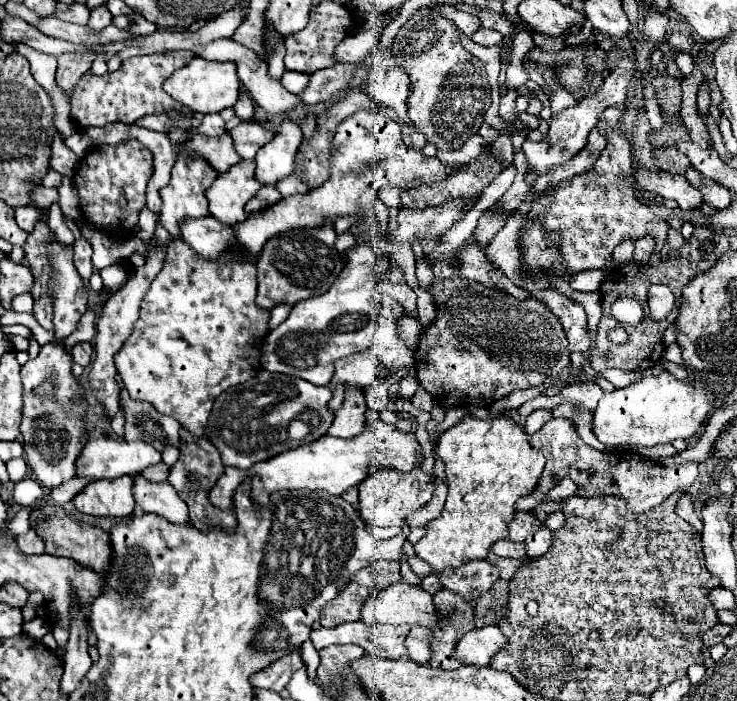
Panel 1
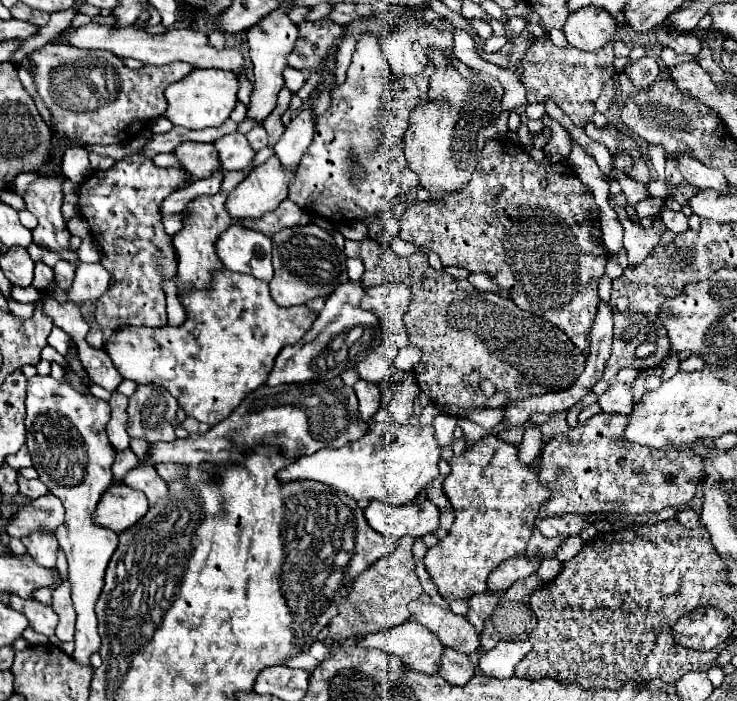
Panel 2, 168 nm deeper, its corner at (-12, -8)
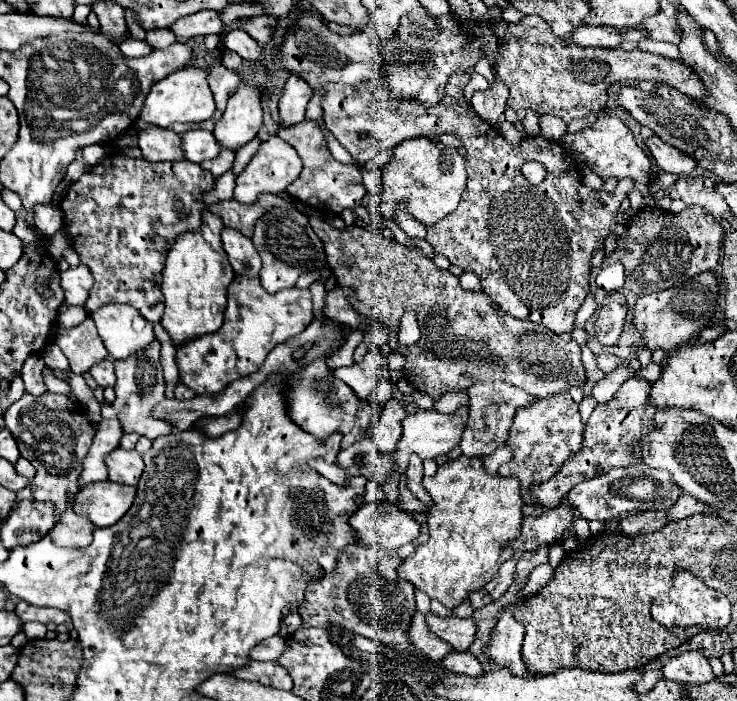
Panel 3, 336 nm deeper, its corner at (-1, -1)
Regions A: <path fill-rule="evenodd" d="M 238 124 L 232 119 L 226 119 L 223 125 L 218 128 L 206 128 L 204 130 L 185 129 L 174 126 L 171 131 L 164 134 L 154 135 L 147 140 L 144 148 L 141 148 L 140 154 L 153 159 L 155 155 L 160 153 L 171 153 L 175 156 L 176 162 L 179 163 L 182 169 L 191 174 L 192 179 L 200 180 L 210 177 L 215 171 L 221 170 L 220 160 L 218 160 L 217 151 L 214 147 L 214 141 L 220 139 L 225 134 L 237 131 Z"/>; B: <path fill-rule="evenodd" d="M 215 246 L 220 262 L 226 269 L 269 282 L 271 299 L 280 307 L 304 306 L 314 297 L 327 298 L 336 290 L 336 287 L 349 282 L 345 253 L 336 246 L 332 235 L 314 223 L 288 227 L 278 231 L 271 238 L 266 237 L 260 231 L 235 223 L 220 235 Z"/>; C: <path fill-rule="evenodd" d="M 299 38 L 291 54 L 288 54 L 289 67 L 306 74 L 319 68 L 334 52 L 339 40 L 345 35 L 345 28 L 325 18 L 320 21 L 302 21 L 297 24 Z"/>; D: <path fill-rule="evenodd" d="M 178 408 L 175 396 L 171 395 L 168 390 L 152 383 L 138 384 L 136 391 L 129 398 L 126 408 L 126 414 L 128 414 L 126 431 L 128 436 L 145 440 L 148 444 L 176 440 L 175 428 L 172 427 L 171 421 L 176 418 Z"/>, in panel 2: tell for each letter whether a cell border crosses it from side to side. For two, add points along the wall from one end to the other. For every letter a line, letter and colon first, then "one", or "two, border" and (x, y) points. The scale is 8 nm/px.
A: two, border (213, 144), (205, 141), (185, 140), (180, 142), (171, 152)
B: two, border (271, 238), (270, 260), (273, 273), (269, 282)
C: one
D: one

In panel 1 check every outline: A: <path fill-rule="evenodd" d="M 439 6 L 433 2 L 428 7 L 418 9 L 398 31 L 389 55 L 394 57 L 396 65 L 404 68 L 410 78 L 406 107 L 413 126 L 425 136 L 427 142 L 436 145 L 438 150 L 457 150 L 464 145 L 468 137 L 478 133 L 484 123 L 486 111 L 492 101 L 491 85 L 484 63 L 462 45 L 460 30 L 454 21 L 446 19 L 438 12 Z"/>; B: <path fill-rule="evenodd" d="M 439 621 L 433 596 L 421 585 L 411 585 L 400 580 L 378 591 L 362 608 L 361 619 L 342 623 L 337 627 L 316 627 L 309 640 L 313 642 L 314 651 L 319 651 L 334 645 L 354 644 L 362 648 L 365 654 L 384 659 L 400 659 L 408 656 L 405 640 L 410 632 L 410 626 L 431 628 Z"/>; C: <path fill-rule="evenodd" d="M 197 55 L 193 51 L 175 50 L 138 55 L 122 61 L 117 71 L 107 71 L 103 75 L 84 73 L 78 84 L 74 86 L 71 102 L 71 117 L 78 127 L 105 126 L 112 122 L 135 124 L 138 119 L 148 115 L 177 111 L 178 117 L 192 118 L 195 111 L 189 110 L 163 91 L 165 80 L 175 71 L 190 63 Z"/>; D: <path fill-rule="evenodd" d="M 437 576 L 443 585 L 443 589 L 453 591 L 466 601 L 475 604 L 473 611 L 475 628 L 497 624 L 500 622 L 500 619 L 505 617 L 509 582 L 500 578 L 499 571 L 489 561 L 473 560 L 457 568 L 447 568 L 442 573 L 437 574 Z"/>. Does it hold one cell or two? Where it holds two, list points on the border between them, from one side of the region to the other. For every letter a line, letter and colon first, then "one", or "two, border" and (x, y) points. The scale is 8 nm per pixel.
A: one
B: two, border (361, 617), (370, 624), (404, 624), (409, 626)
C: one
D: two, border (499, 578), (485, 593), (473, 602)

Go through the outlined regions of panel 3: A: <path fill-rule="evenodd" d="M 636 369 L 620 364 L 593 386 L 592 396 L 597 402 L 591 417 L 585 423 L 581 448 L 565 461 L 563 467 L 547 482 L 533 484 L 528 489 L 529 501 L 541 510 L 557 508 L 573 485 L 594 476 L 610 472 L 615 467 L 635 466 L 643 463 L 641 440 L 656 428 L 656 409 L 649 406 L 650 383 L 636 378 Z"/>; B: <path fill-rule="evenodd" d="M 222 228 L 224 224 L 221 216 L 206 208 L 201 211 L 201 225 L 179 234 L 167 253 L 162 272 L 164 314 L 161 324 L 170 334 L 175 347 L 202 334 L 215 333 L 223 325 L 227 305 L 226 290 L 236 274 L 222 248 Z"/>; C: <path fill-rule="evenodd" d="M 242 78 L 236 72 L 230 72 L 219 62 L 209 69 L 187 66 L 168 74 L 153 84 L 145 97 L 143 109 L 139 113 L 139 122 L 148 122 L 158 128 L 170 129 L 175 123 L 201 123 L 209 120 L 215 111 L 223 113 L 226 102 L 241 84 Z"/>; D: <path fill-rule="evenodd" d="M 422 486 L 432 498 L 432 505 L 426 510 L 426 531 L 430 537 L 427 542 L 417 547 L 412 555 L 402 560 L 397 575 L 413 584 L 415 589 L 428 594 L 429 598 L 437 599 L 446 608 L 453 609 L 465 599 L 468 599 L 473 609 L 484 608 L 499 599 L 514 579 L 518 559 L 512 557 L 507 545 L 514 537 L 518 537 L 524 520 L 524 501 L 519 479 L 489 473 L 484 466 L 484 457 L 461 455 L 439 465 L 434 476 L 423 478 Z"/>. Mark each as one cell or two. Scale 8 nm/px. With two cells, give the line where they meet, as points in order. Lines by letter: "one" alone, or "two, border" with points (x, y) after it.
A: two, border (634, 377), (631, 376), (610, 399), (597, 403)
B: one
C: two, border (208, 69), (206, 82), (212, 92), (216, 110)
D: two, border (512, 557), (507, 559), (497, 569), (491, 579), (473, 590), (467, 596), (468, 598)

